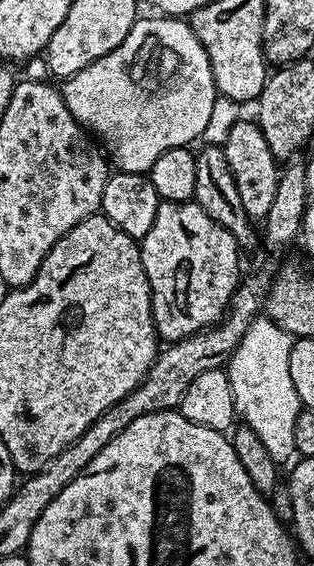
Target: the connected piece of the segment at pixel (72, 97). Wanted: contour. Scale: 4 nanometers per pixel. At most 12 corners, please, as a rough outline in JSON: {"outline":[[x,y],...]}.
{"outline":[[183,17],[136,18],[61,87],[120,171],[194,144],[217,96]]}

